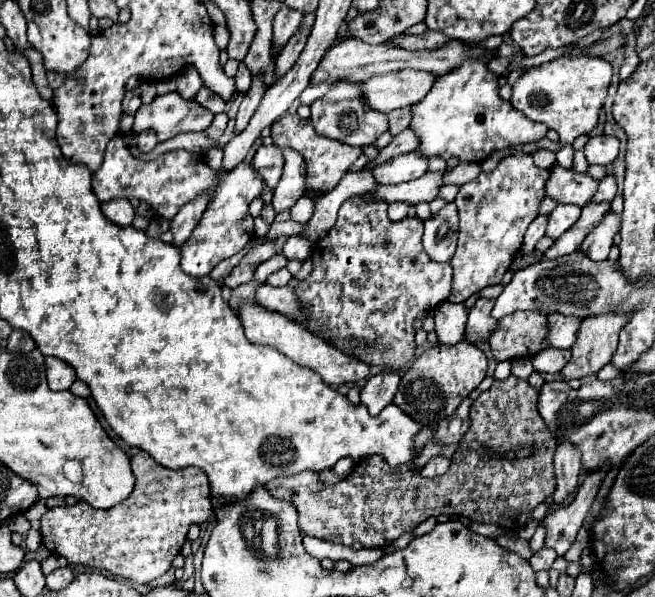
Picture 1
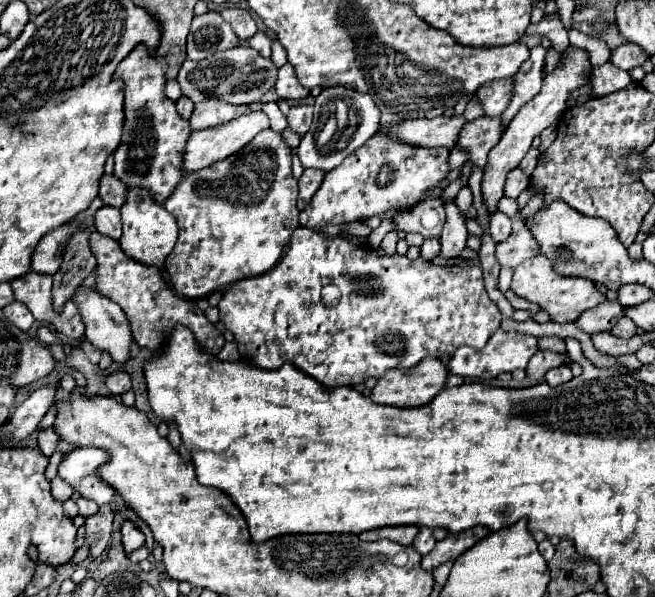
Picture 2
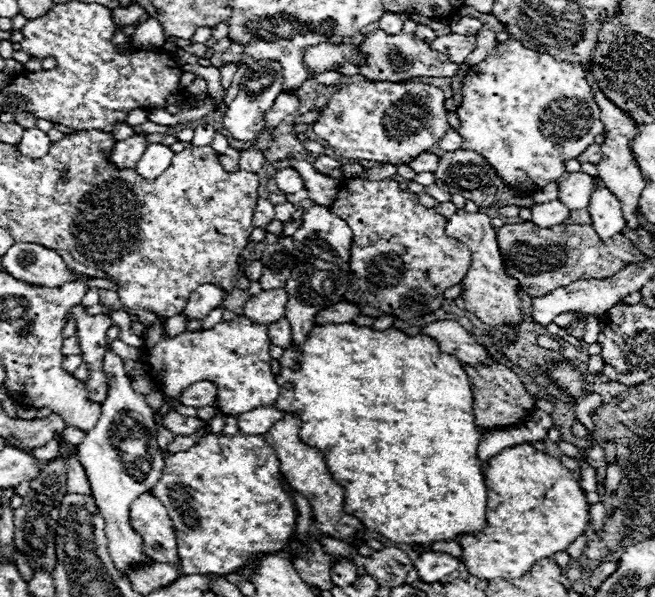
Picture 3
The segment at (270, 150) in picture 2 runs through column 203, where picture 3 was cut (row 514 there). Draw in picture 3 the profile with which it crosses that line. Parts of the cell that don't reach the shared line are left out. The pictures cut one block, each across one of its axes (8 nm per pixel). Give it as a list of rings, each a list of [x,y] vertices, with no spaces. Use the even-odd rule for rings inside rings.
[[[239,432],[234,436],[208,434],[190,450],[168,456],[164,460],[162,476],[150,492],[166,504],[166,510],[174,520],[182,574],[228,574],[240,570],[254,552],[280,552],[288,544],[298,518],[296,506],[282,488],[280,478],[278,454],[266,444],[263,436],[242,436]]]

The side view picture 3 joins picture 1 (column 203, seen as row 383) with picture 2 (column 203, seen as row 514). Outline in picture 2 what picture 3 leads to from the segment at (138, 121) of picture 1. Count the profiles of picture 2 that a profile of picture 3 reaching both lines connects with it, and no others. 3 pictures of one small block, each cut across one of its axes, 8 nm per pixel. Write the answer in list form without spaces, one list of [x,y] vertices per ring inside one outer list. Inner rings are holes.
[[[210,98],[208,102],[196,104],[192,116],[190,116],[190,126],[192,130],[204,130],[204,128],[214,128],[218,124],[226,124],[242,114],[250,112],[250,106],[234,106],[218,98]]]

